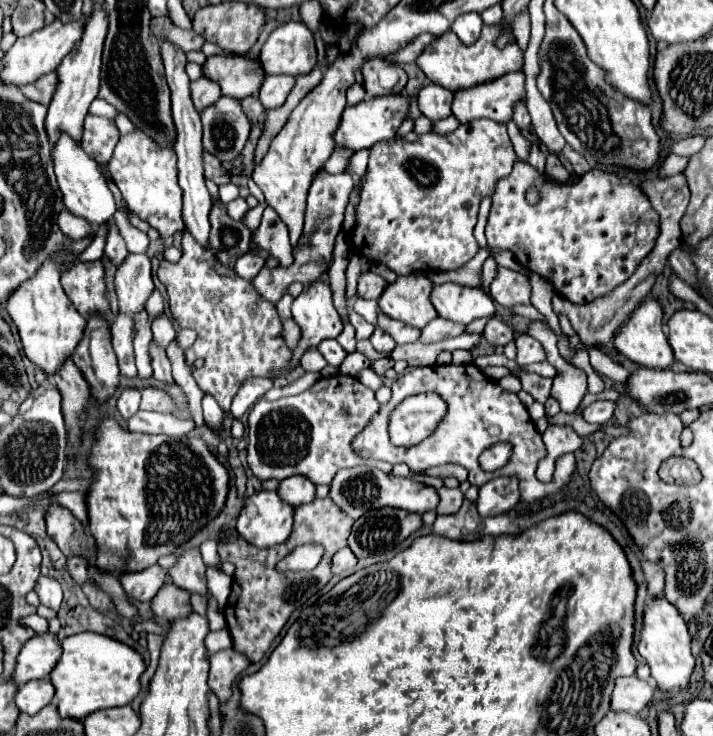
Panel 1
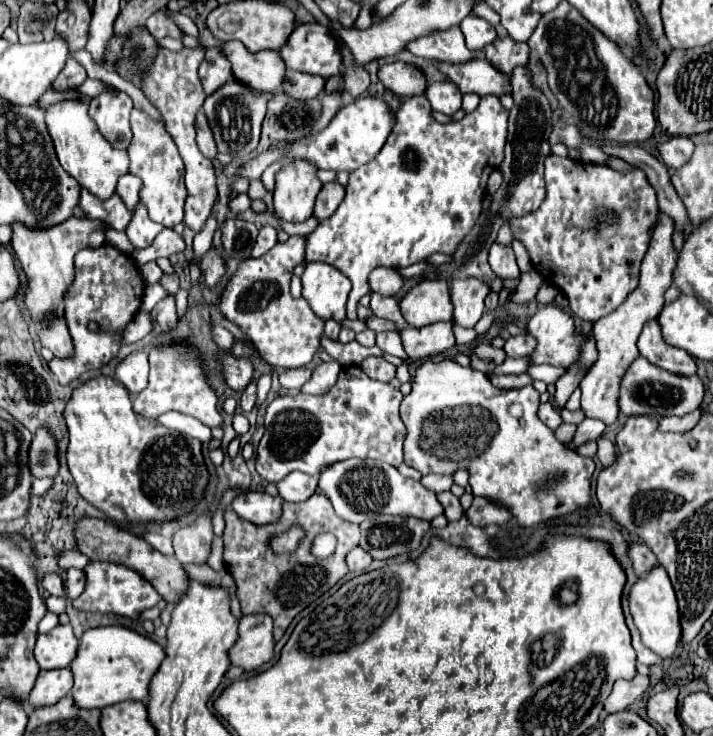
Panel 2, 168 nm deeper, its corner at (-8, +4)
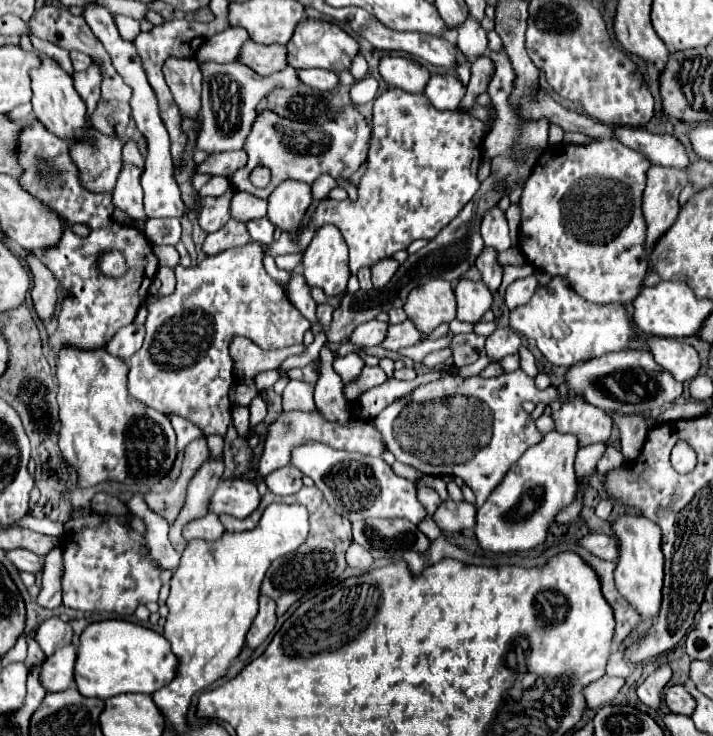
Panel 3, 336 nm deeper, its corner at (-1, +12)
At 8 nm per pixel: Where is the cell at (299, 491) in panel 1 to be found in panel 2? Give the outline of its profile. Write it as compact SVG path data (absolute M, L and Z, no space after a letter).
M290 472L284 480L278 482L280 496L286 502L304 502L308 500L318 488L316 476L308 476L302 472Z

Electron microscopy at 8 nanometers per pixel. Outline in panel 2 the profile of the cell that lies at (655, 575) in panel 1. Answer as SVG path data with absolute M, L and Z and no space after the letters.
M630 544L630 558L638 576L646 576L656 566L656 556L646 544Z

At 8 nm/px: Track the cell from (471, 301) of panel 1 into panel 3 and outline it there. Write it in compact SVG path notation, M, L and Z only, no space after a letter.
M459 280L455 286L457 296L457 320L479 322L493 306L493 292L483 282Z

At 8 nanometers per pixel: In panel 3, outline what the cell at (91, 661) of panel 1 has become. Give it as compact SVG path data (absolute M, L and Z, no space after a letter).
M103 620L89 624L81 638L75 662L75 684L87 698L113 698L127 692L153 694L177 674L177 656L163 634L125 620Z

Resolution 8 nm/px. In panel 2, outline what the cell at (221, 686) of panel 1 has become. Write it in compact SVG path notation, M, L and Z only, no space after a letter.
M266 614L242 616L238 626L238 640L228 650L230 664L242 670L258 670L274 656L272 618Z

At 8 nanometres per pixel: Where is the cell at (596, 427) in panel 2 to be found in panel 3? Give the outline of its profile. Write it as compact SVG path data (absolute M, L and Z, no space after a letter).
M549 432L509 468L501 484L489 494L485 504L477 508L475 538L483 550L491 552L525 552L545 542L555 516L567 508L577 496L577 478L573 462L577 454L577 438L571 434Z

